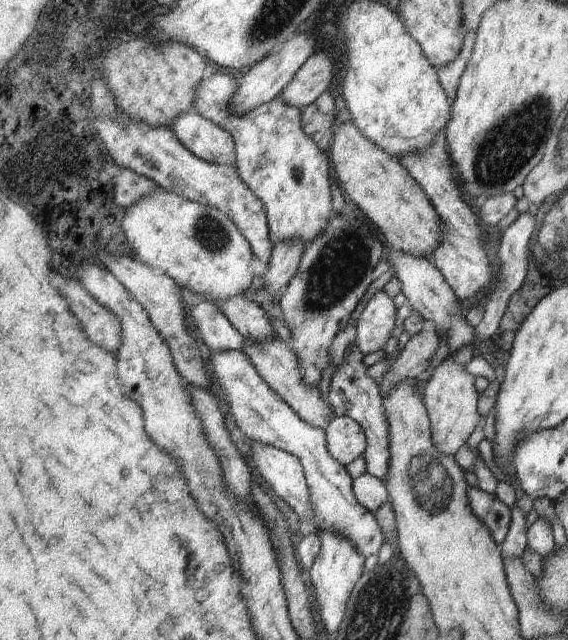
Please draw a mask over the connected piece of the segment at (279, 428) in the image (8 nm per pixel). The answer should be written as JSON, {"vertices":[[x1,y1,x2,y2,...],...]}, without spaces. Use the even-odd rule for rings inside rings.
{"vertices":[[233,349,211,350,208,358,240,431,251,440,263,441,288,452,303,465,304,479,311,497,313,519,317,523,316,529,345,537,356,549,357,555,361,555,363,559,370,555,377,556,384,541,381,531,373,513,357,503,355,493,352,492,352,479,346,473,344,465,332,459,324,431,304,423,269,387,257,371,256,365,244,352]]}

